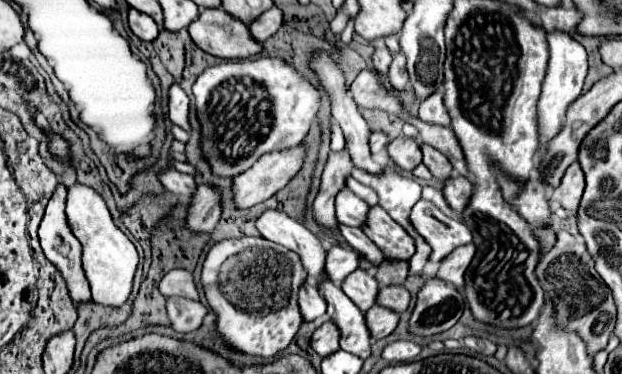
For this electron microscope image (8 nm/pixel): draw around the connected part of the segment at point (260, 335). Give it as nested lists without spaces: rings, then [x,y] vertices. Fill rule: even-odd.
[[[242,236],[214,244],[202,268],[204,292],[218,316],[222,340],[236,350],[264,358],[282,352],[298,332],[302,316],[296,298],[304,280],[306,272],[300,258],[260,236]],[[230,300],[238,300],[238,308]]]

